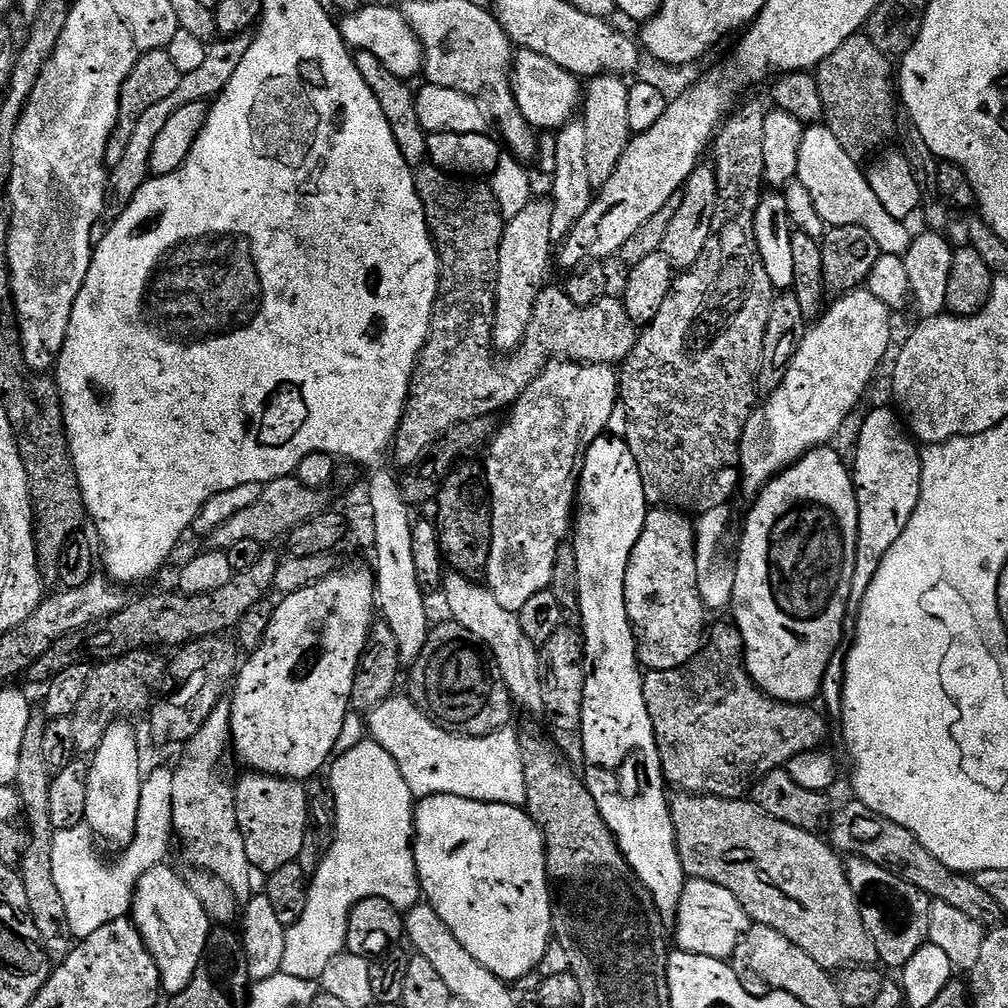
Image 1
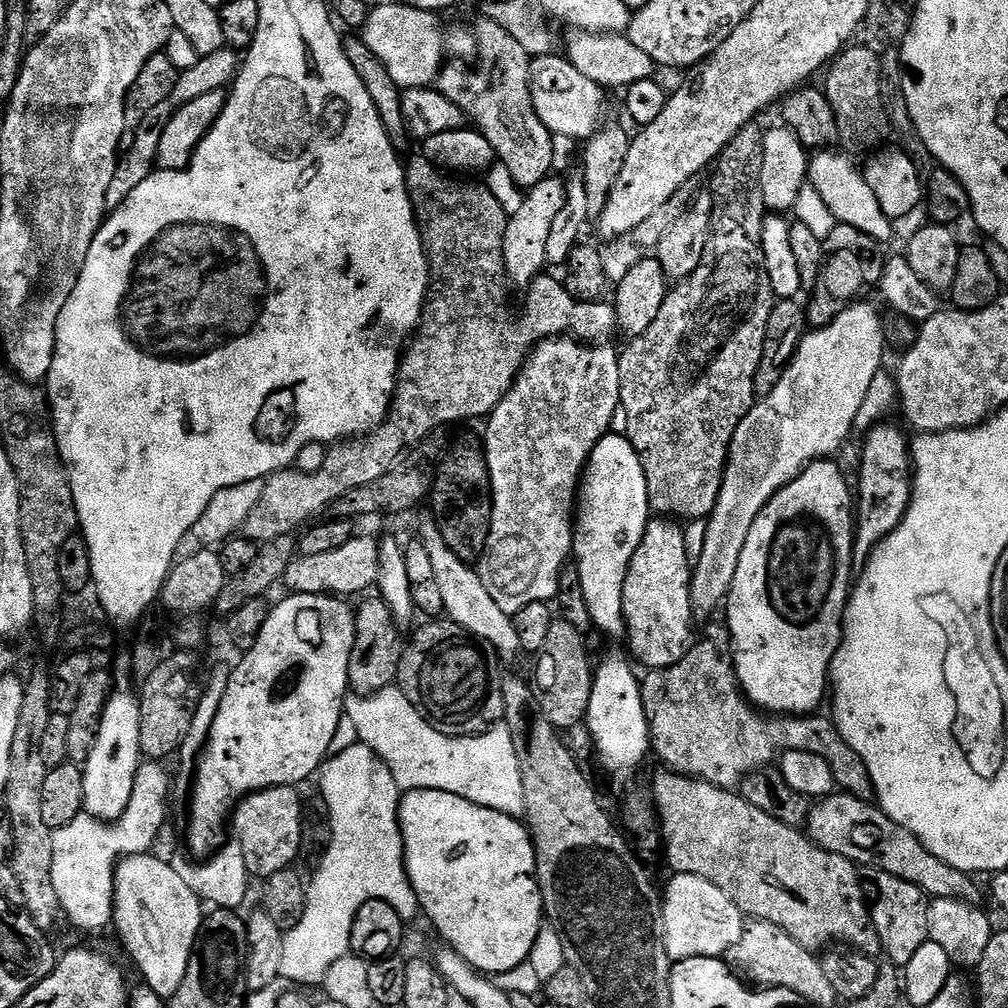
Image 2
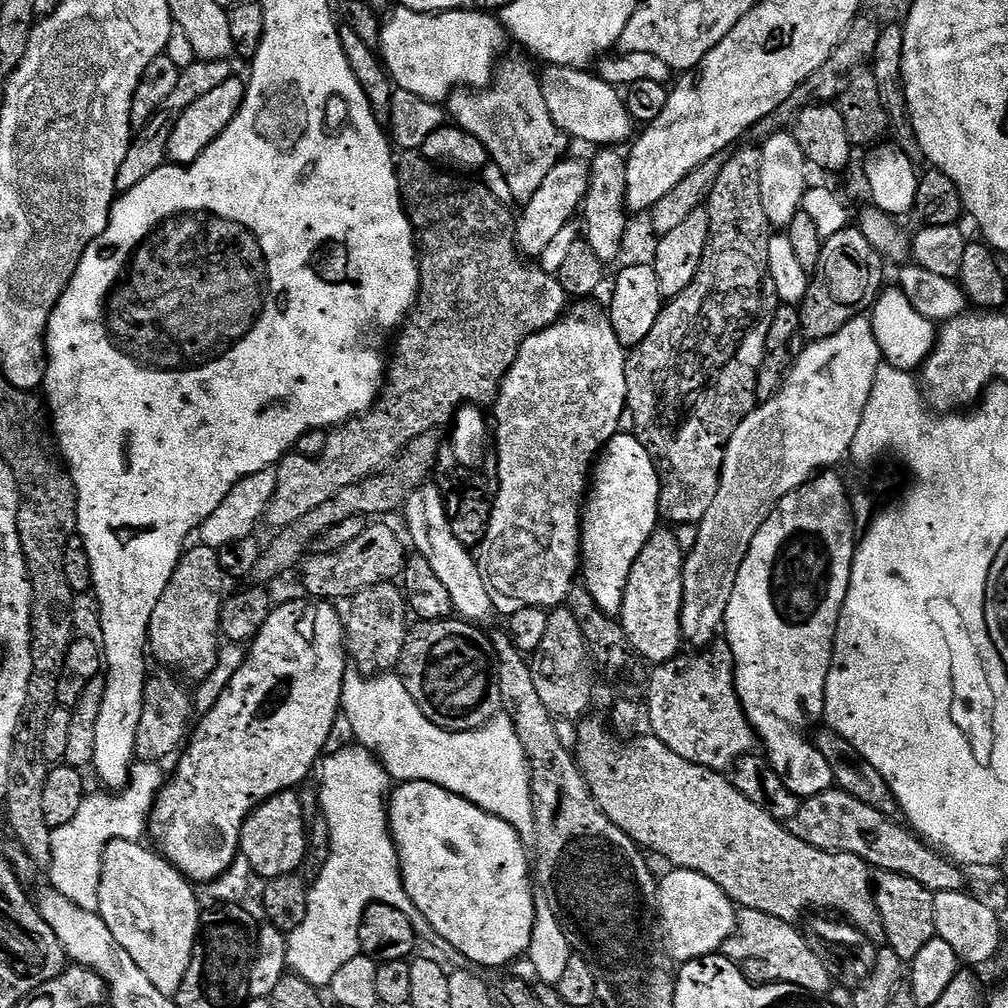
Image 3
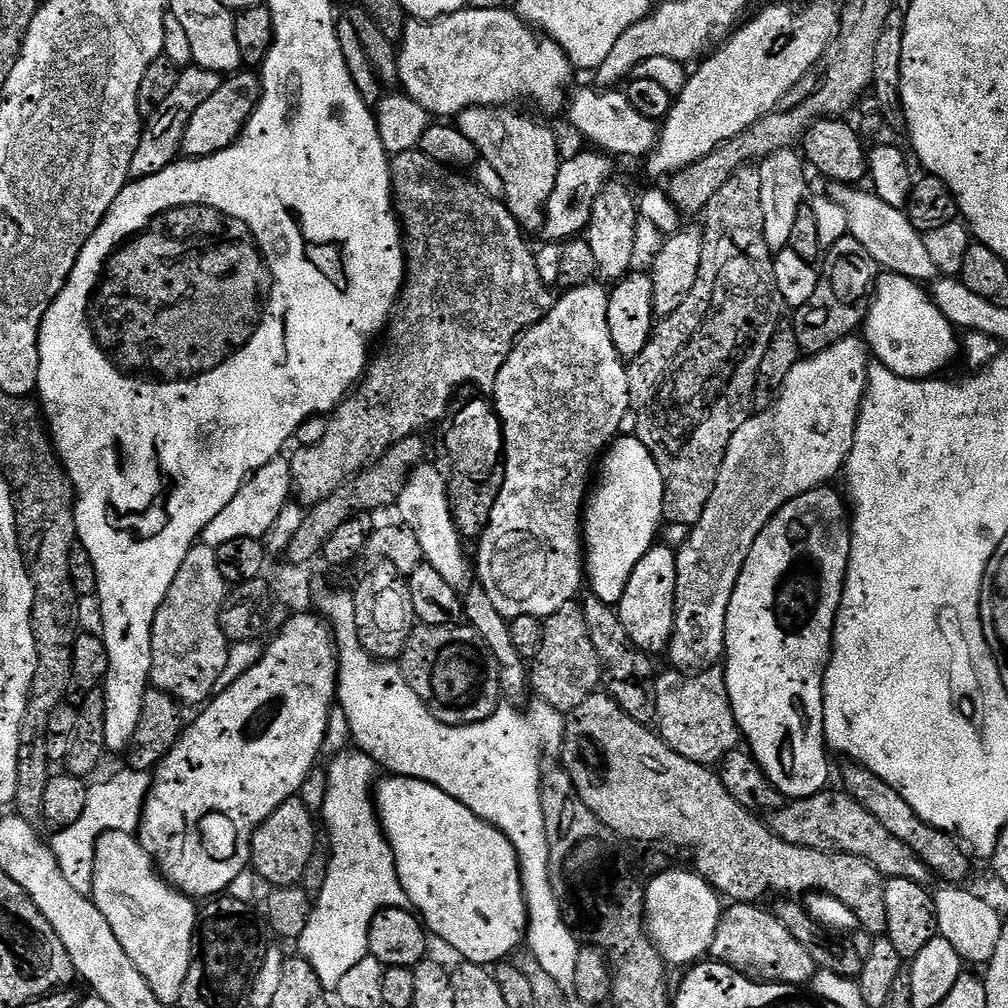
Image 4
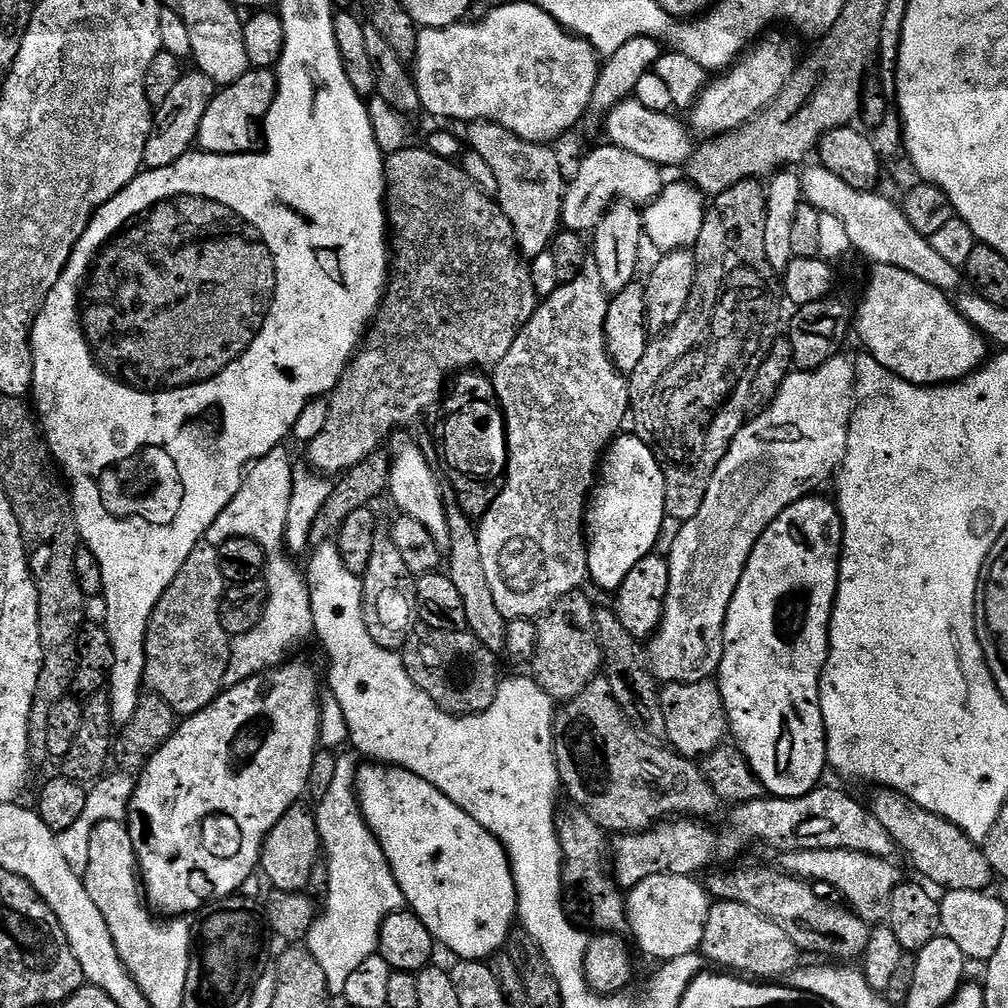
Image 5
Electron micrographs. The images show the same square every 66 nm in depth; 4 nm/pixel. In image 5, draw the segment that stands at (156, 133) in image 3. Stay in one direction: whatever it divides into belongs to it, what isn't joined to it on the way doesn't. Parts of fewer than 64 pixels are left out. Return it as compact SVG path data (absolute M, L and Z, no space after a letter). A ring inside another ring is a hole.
M198 70L185 71L184 77L174 86L174 90L155 109L152 117L150 138L146 138L146 154L144 155L144 168L151 170L170 166L178 162L178 158L188 155L196 144L198 126L202 126L202 117L206 114L206 106L210 106L216 97L218 85L206 74ZM192 71L192 72L191 72Z

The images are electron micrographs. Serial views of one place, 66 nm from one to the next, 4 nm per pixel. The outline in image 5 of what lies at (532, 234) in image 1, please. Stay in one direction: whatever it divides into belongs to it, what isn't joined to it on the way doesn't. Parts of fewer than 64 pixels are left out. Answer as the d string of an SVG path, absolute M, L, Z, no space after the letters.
M604 142L601 148L596 148L593 152L588 152L580 160L580 165L576 168L576 173L571 173L564 189L564 201L562 202L562 212L560 218L563 227L570 232L581 234L591 233L598 226L600 217L617 202L625 204L635 204L637 206L647 206L653 200L657 200L660 191L664 189L666 177L663 176L661 165L650 162L646 158L638 158L638 154L630 154L630 150L622 150L618 146Z

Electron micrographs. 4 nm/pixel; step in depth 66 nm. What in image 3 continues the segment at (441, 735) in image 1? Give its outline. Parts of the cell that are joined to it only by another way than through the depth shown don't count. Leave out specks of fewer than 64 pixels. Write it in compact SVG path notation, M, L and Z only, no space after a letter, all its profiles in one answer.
M349 670L344 674L340 707L343 719L350 722L355 743L373 752L393 781L434 782L434 786L442 786L474 802L474 806L478 806L483 812L489 812L502 818L502 822L510 822L510 826L514 826L514 830L520 836L535 837L536 827L534 826L534 806L528 773L528 756L524 752L524 747L510 717L497 714L483 728L475 728L472 732L447 732L445 728L434 726L434 722L430 722L430 718L422 714L414 698L410 698L410 690L406 690L399 675L367 677L357 670Z

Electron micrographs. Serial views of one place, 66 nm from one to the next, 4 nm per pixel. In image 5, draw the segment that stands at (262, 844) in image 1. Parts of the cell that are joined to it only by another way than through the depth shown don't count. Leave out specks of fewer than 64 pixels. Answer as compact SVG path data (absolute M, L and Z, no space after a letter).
M301 802L290 806L290 810L282 814L278 826L270 830L264 849L260 851L259 871L277 892L304 892L314 864L322 859L316 813L311 807L307 808L306 804Z

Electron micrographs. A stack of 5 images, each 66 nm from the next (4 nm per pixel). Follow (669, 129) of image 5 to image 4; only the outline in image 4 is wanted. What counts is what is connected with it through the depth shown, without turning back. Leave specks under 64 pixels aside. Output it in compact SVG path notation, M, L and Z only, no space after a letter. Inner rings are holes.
M595 87L584 88L581 92L571 93L570 103L566 108L566 117L595 146L605 154L616 156L647 157L656 147L658 139L657 121L642 118L634 106L630 106L627 95L620 90L600 90ZM593 88L593 89L592 89ZM613 152L613 153L612 153ZM616 155L616 156L615 156Z

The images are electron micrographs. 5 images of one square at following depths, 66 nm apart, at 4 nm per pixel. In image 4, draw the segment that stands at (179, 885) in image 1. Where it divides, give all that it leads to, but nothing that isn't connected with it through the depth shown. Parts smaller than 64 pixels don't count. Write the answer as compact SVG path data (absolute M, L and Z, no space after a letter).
M107 832L98 838L90 899L110 922L114 938L122 942L122 950L130 954L130 962L138 966L150 990L164 1005L175 1005L192 961L197 905L160 875L153 857L131 832Z

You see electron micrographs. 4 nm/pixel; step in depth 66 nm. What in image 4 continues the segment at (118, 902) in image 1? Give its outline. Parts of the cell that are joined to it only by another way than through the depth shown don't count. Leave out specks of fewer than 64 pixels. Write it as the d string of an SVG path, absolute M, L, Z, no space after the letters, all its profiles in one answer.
M125 767L124 772L116 772L109 780L101 784L92 784L86 794L86 810L74 822L74 826L66 826L51 833L50 847L58 862L58 870L66 877L66 882L78 890L78 894L91 897L94 882L94 854L96 843L102 834L107 832L135 833L140 826L140 818L144 813L144 803L148 792L152 789L154 779L152 772L143 772Z

